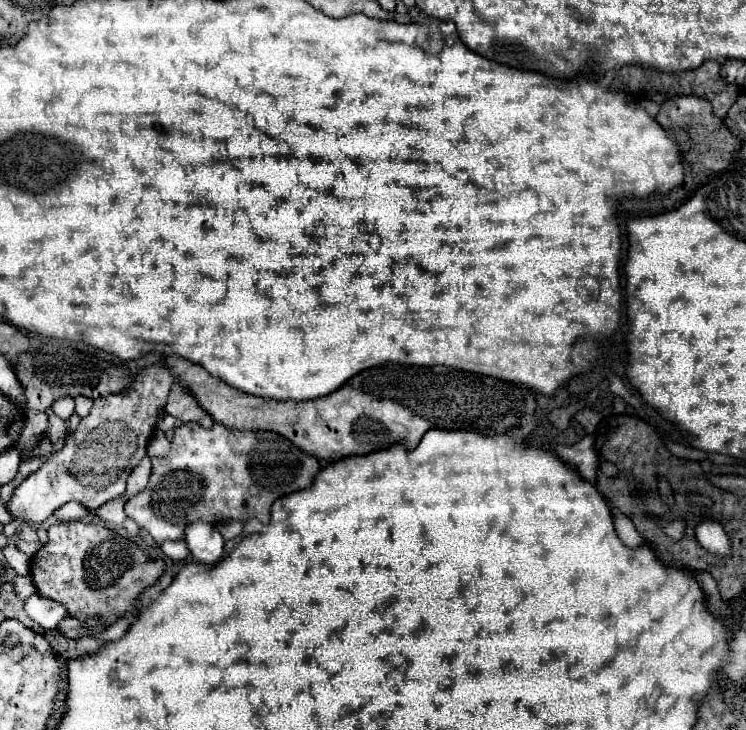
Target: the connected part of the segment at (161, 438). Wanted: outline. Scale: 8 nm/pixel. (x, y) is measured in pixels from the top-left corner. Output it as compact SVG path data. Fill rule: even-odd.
M157 430L153 436L151 436L151 440L149 440L149 446L147 446L147 454L153 458L153 456L165 456L167 452L169 452L169 448L171 448L171 442L167 440L167 436L161 432L161 430Z

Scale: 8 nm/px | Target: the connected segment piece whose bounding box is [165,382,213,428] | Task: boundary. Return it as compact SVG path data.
M175 382L171 386L169 392L169 402L165 406L165 410L179 418L181 422L197 422L203 428L211 428L213 426L213 418L209 418L209 414L199 406L197 398L189 392L189 388L185 388L183 384Z

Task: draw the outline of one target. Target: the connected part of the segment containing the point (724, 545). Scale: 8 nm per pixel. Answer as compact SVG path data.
M703 520L697 528L697 540L699 544L707 550L707 552L713 552L713 554L719 554L719 556L727 556L729 554L729 538L727 538L727 532L723 530L723 526L715 520Z

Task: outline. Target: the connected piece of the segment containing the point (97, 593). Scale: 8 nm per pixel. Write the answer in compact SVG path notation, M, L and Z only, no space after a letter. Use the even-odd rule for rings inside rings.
M79 520L53 524L49 542L31 558L31 576L43 598L61 602L81 622L101 618L107 626L127 614L135 614L139 596L145 588L155 586L163 572L163 558L149 556L141 544L107 526Z

